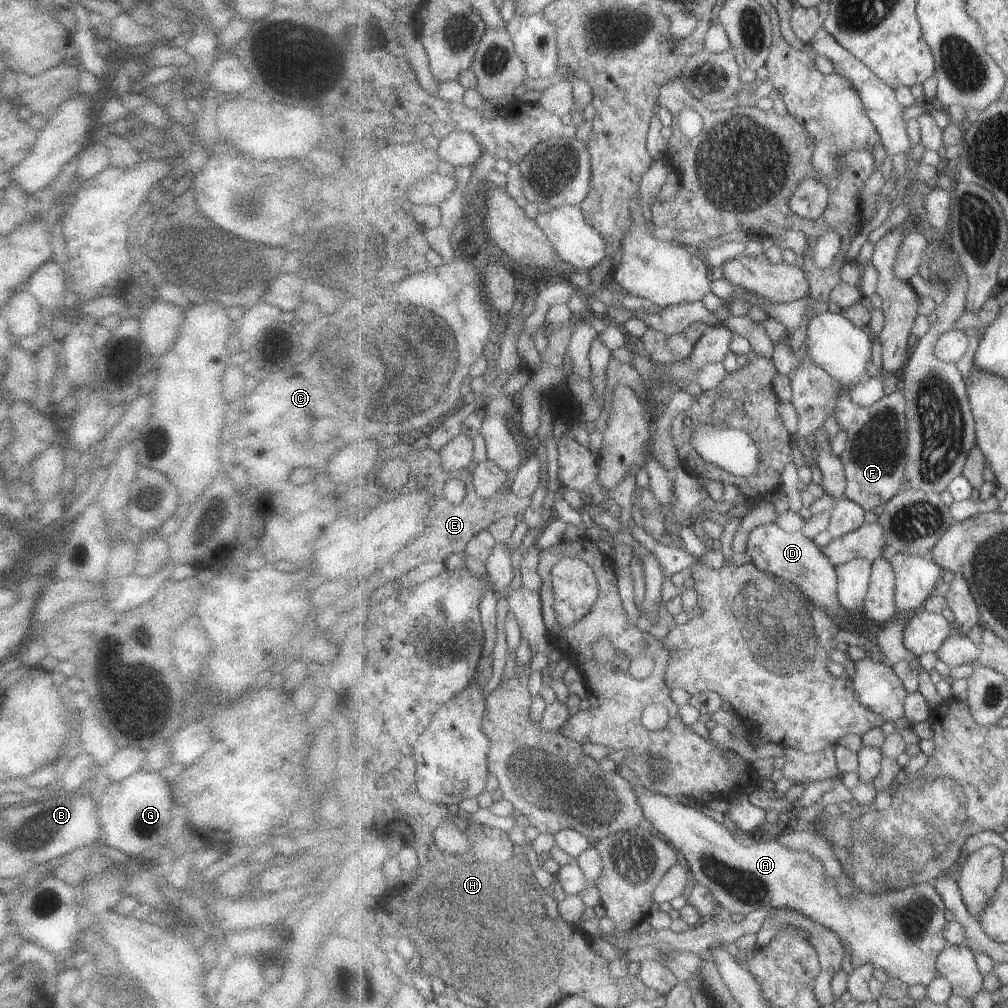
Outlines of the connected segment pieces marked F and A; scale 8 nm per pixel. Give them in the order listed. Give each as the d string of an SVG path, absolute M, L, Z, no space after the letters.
M898 387L893 393L881 398L869 407L857 406L850 398L850 389L841 388L835 417L838 424L847 430L848 440L845 452L840 457L844 463L847 489L845 498L859 504L865 511L889 503L903 491L905 448L907 448L906 397Z
M643 794L639 796L645 818L652 823L651 829L665 836L669 843L682 853L687 867L691 870L698 885L707 886L716 898L723 911L731 914L741 914L746 917L761 908L789 908L797 910L805 916L811 916L815 922L823 924L825 928L831 928L837 932L837 936L851 952L852 967L857 968L863 964L873 964L875 969L884 970L888 977L901 980L907 986L923 984L929 987L933 980L940 977L938 960L940 955L948 948L944 938L947 918L947 908L936 890L935 883L915 884L905 890L895 890L887 894L867 894L857 890L851 898L843 898L837 892L837 880L827 876L823 862L815 860L807 852L791 850L781 846L777 841L765 841L764 843L752 842L742 844L733 836L733 832L721 822L713 820L704 814L702 810L696 810L693 806L686 806L673 800L655 794Z

